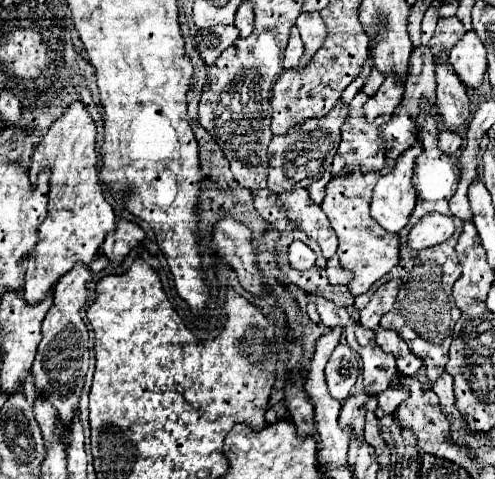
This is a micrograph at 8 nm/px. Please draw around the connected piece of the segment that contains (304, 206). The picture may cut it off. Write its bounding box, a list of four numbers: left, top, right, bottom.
[276,189,338,259]

